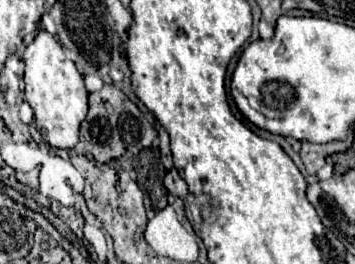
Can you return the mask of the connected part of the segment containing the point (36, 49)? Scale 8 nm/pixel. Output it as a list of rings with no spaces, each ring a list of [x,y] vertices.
[[[45,30],[35,36],[23,54],[25,62],[25,100],[33,108],[35,126],[43,140],[53,148],[71,150],[79,142],[79,124],[87,116],[87,90],[83,76],[65,56],[61,42]]]

